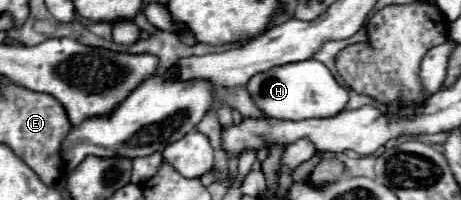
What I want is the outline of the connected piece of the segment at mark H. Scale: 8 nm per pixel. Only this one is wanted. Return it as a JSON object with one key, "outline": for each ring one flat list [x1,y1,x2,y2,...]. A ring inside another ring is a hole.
{"outline":[[309,58,303,62,283,64,271,68,267,72,255,74,247,90,253,96,253,102,261,108,265,116,279,118,279,120,307,120,307,118,331,118,345,110,349,102,349,92,331,76,331,72,319,64,317,60]]}

